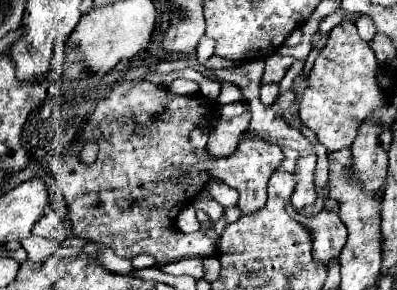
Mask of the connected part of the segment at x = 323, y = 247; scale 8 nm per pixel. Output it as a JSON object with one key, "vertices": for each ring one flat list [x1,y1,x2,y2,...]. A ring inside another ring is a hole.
{"vertices":[[288,204,286,210,295,220,311,230,315,260,327,264,331,258,339,258,339,252,347,240,347,228,343,226,337,212,321,210,313,218,301,218,292,204]]}

